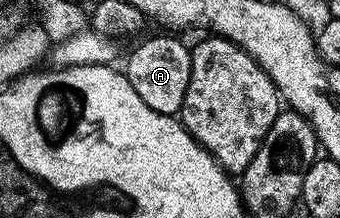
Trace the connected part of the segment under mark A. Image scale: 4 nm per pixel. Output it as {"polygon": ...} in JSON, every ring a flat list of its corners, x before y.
{"polygon":[[174,34,155,35,144,43,139,43,131,51,127,59,125,74,129,85,137,92,137,97,149,105,158,115,178,116,185,101,185,89,189,89,189,73,191,72,191,47,181,40,174,39]]}

